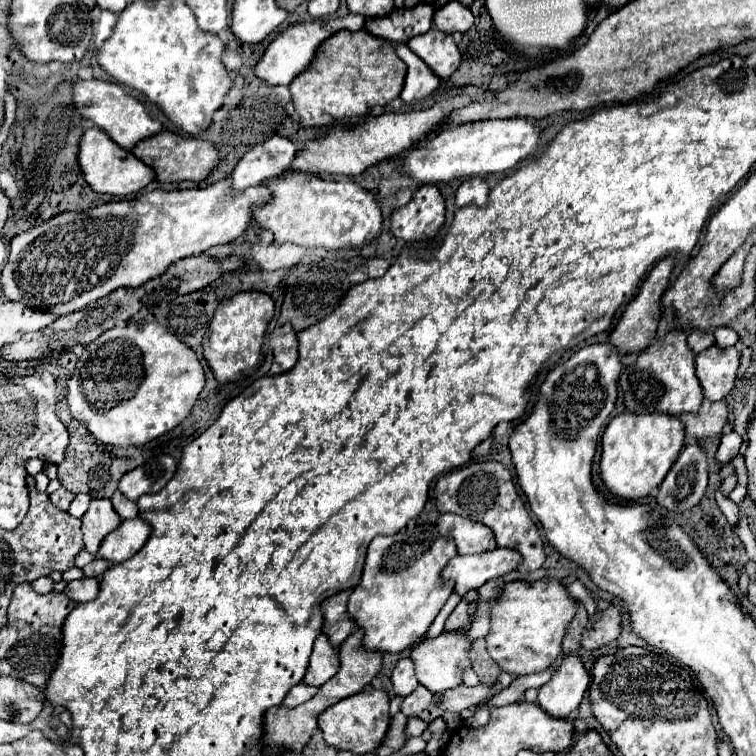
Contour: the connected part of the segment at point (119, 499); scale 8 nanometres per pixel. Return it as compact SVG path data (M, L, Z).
M115 491L113 497L111 497L111 501L113 501L113 509L117 511L117 515L119 515L121 519L133 519L133 517L139 515L137 505L135 505L133 501L125 499L125 495L123 495L121 491Z

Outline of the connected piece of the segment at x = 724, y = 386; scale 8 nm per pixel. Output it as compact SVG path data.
M713 345L701 355L697 355L695 365L703 397L709 401L723 401L735 385L739 351L735 347L719 349Z

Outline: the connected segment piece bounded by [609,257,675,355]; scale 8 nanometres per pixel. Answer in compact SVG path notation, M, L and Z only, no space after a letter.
M667 257L667 259L661 259L653 269L651 273L647 275L647 279L643 281L637 297L625 307L619 323L615 325L615 329L611 331L609 335L609 341L619 347L619 351L625 355L625 353L631 353L631 351L643 351L651 339L655 337L655 331L657 331L657 323L659 323L659 317L661 317L661 309L659 309L659 301L661 301L661 295L667 287L667 281L671 277L675 269L675 259Z

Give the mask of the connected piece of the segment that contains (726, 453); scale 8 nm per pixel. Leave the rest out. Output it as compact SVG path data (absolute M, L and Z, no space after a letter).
M735 431L725 433L725 435L721 437L719 449L717 449L717 461L729 463L729 461L737 455L737 451L739 451L739 447L741 447L741 441L743 441L743 439L741 439Z

